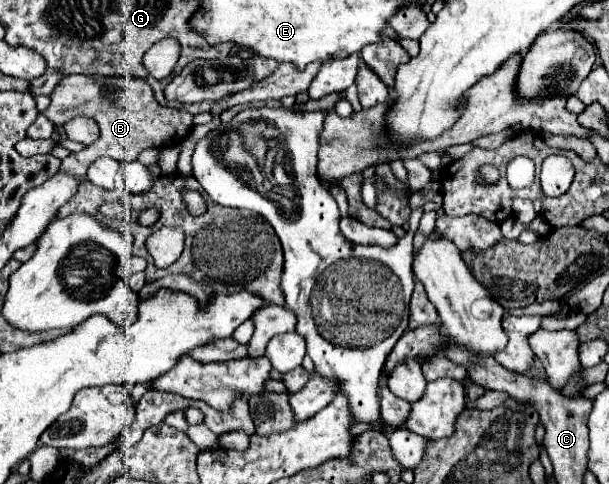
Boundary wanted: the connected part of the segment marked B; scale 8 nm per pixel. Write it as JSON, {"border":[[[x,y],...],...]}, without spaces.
{"border":[[[68,75],[58,81],[56,89],[52,91],[50,107],[44,111],[44,115],[56,125],[64,125],[74,117],[90,117],[98,123],[99,138],[92,145],[62,160],[60,171],[70,171],[72,175],[80,177],[86,177],[90,163],[98,157],[106,155],[116,161],[136,161],[140,151],[148,147],[176,145],[188,137],[192,129],[192,115],[188,111],[160,107],[156,99],[152,99],[152,89],[148,83],[132,77],[92,79],[86,75]]]}

